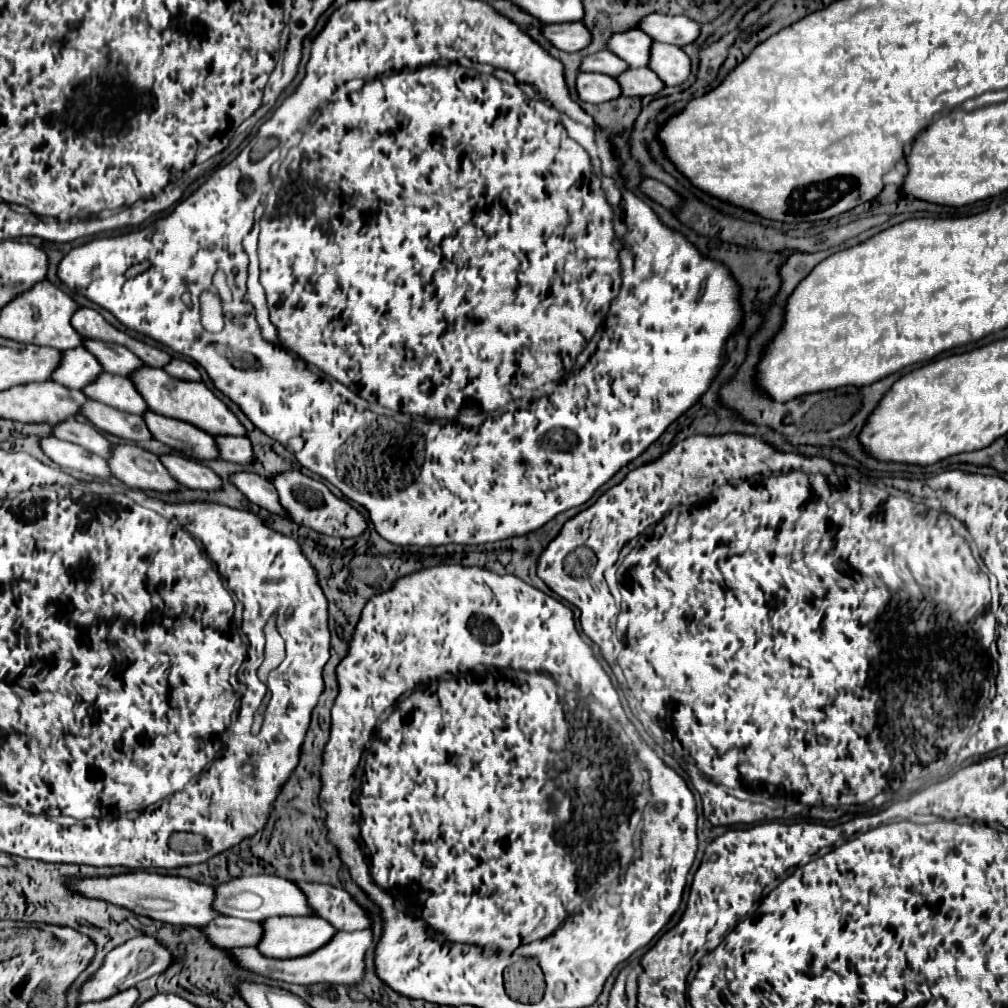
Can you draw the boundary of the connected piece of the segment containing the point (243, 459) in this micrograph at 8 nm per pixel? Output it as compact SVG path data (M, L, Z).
M218 436L216 438L220 448L220 458L248 466L252 464L252 444L248 438L234 438L234 436Z

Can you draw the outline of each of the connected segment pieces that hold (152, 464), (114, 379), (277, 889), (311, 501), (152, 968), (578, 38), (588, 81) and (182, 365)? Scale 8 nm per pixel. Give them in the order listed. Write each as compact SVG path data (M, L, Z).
M120 444L114 446L114 454L108 460L110 470L126 486L138 490L156 490L156 492L178 492L178 484L170 472L164 468L160 458L152 452L142 450L140 446Z
M104 372L96 382L84 388L86 396L92 400L100 400L102 404L108 404L112 408L120 408L122 412L132 412L142 416L148 412L148 404L136 390L130 378L124 376L112 376Z
M266 874L242 876L242 878L216 886L214 908L224 916L254 920L254 922L262 922L272 916L312 916L312 908L304 892L300 892L300 888L294 882L278 878L278 876L266 876Z
M290 470L276 476L274 486L278 490L280 504L290 512L290 518L302 526L308 526L320 534L336 538L356 538L362 536L368 528L366 518L356 508L352 508L346 500L336 498L320 480L308 478L298 470Z
M152 936L130 938L128 942L118 946L118 950L112 950L106 956L104 966L92 976L92 980L88 980L82 986L80 1002L102 1000L102 998L112 996L116 992L122 992L122 990L126 990L130 986L136 986L138 982L142 982L142 980L146 980L154 974L164 974L174 962L176 962L176 956L172 956L172 952L168 952L168 948L164 948L164 944L160 944L160 940L152 940Z
M564 22L564 24L546 24L544 36L560 50L578 52L590 46L592 34L584 28L584 22Z
M580 72L576 88L578 88L578 96L584 102L592 102L592 104L602 104L622 96L622 88L614 76L596 74L596 72Z
M174 358L168 368L164 368L170 376L178 378L178 380L188 380L188 382L198 382L200 380L200 372L196 370L194 364L186 362L186 360L180 360L180 358Z

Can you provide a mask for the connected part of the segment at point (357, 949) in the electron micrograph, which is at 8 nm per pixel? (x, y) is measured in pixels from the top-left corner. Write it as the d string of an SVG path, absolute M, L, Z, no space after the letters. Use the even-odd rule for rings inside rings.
M360 930L360 932L338 932L332 942L328 942L324 948L316 950L310 956L292 958L292 960L274 960L262 956L256 948L234 948L230 950L234 958L248 970L258 972L262 976L270 976L274 980L290 982L290 984L358 984L364 980L366 972L366 952L372 948L374 934L372 930Z

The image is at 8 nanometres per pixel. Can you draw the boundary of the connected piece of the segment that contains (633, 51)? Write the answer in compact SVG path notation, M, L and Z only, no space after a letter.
M632 28L632 32L622 32L612 36L608 48L616 52L622 60L626 60L630 68L642 68L648 66L652 44L654 40L646 32L640 32L640 28Z

